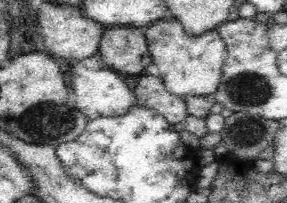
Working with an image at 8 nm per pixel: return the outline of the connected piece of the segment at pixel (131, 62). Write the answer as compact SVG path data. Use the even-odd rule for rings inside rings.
M119 26L106 27L98 46L102 60L113 70L124 76L142 75L144 69L151 64L151 56L148 52L146 36L141 28Z

